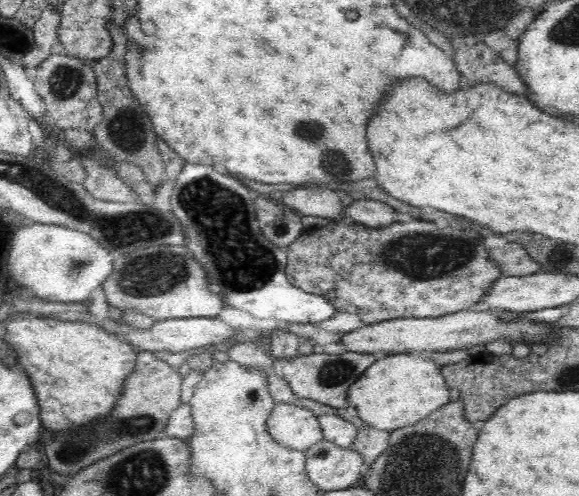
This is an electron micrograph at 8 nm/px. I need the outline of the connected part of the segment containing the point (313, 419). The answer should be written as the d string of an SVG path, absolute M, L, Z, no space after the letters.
M291 402L276 403L267 419L266 427L270 437L285 449L306 453L324 441L319 416L312 410Z

